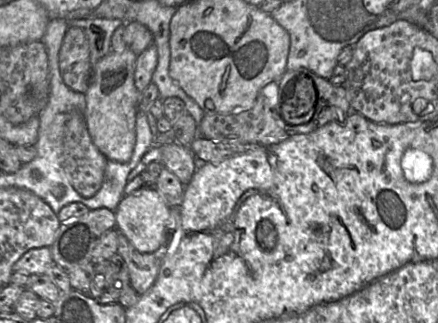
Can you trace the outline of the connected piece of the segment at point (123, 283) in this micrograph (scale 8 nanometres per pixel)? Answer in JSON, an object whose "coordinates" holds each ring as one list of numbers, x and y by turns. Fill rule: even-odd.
{"coordinates":[[119,254,95,266,90,296,100,304,118,303,122,292,130,286,127,265]]}

